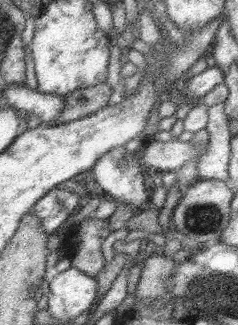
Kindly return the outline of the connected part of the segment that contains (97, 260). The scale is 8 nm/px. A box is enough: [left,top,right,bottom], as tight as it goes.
[64,219,110,278]

